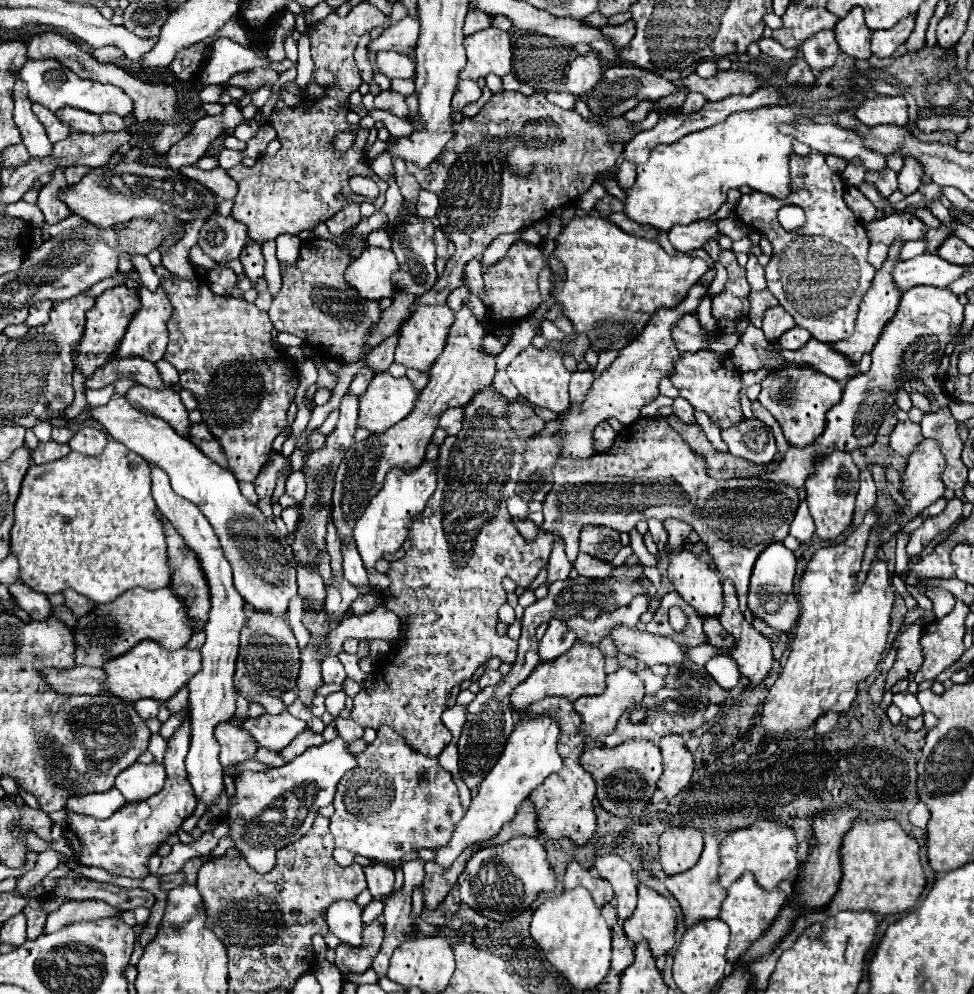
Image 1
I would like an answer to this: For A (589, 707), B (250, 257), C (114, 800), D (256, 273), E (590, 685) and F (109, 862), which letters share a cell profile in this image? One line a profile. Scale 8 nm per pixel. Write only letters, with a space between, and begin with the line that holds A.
A
B D
C
E
F

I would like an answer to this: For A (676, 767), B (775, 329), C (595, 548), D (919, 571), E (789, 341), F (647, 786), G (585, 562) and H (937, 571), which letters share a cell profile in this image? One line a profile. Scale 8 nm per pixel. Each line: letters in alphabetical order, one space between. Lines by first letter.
A
B
C
D H
E
F
G

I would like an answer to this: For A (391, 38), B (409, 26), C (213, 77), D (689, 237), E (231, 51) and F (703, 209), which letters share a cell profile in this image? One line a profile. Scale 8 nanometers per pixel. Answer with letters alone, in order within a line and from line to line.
A B
C E
D
F

